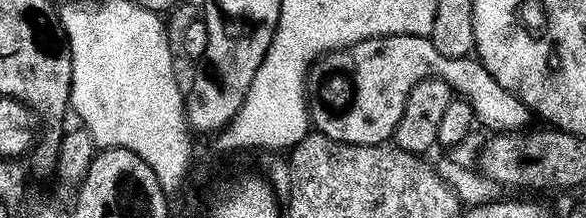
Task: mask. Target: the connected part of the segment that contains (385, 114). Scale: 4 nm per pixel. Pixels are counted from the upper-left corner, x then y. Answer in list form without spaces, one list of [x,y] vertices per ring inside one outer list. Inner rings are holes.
[[[376,37],[370,41],[360,41],[346,49],[338,49],[325,54],[310,68],[307,74],[307,102],[309,120],[312,128],[320,136],[339,145],[364,145],[381,147],[389,136],[398,132],[401,117],[405,113],[406,98],[421,80],[435,77],[446,81],[458,98],[467,101],[473,111],[474,118],[485,124],[494,134],[520,134],[528,130],[531,110],[524,105],[516,93],[507,91],[485,70],[480,60],[472,56],[451,59],[439,55],[429,37]]]

